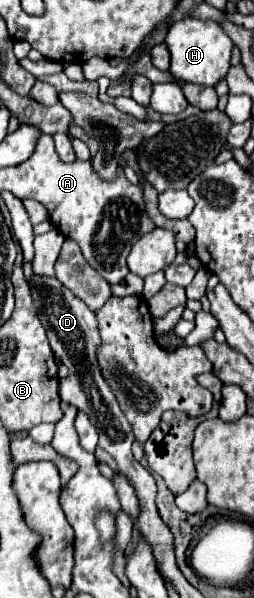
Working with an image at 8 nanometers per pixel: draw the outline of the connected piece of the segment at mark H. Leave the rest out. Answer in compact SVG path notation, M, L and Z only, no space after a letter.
M195 17L177 21L169 33L165 35L165 43L169 45L171 53L171 73L177 79L197 83L197 85L211 85L215 87L221 79L225 79L231 67L231 39L215 21L201 21Z

